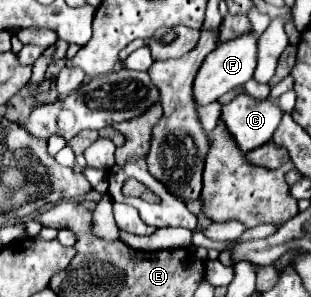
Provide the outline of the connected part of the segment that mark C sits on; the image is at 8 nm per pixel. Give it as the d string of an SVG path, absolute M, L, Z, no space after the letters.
M246 92L222 108L222 120L244 152L270 142L282 116L282 108L272 98L258 100Z

